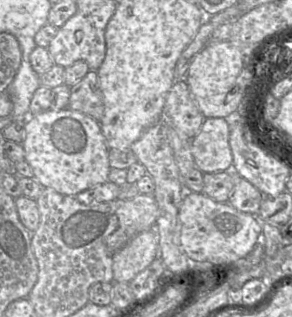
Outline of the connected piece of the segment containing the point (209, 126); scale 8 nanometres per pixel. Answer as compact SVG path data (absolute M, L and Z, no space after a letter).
M225 118L204 119L199 132L191 139L191 153L195 167L204 174L231 170L233 157Z

